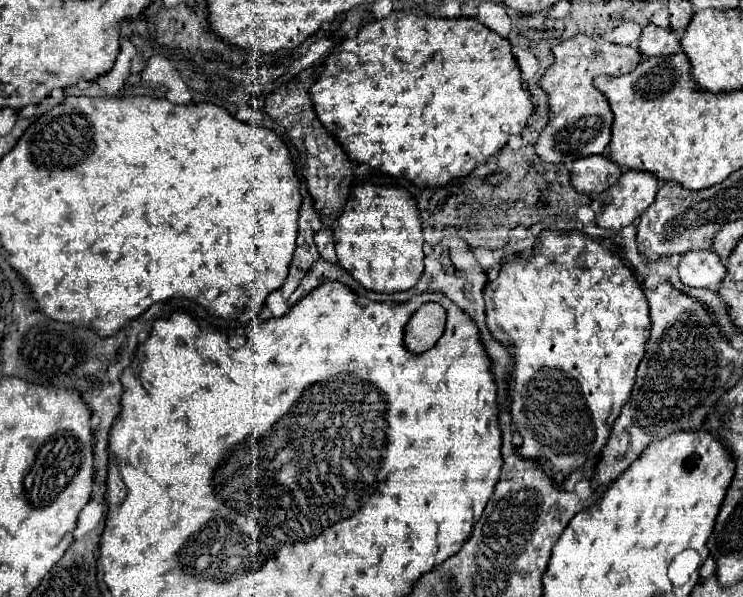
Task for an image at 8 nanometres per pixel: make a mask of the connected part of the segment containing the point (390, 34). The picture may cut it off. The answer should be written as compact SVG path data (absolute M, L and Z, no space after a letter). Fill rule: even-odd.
M394 10L390 16L382 20L368 22L360 28L356 38L346 38L328 58L324 72L316 80L316 84L310 90L314 110L322 124L334 134L334 138L344 146L348 156L358 162L370 164L374 170L390 176L406 176L410 178L416 186L444 186L456 176L466 176L470 174L478 164L484 164L490 156L500 152L508 140L516 134L522 134L522 130L528 124L528 118L534 114L534 104L530 92L522 86L522 74L520 66L512 54L512 44L508 38L496 34L494 30L486 28L482 22L476 18L438 18L438 16L428 16L428 14L406 14L400 10Z

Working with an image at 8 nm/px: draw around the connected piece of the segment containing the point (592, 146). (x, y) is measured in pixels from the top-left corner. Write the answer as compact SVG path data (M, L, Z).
M576 34L554 46L552 52L556 62L546 70L540 86L548 94L550 112L554 116L542 130L536 152L544 162L562 162L568 166L578 158L606 152L612 138L614 112L608 106L608 98L594 86L594 78L600 74L628 74L642 62L642 56L632 46L620 46L596 34Z

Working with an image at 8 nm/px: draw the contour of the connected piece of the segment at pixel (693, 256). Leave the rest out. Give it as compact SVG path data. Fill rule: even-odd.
M692 250L684 254L678 270L680 280L686 286L710 288L710 290L718 290L720 282L726 276L726 264L714 250Z

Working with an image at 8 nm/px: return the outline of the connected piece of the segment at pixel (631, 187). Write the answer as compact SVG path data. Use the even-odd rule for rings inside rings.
M626 170L614 186L592 198L590 208L602 228L622 228L634 222L656 198L658 178L642 170Z

